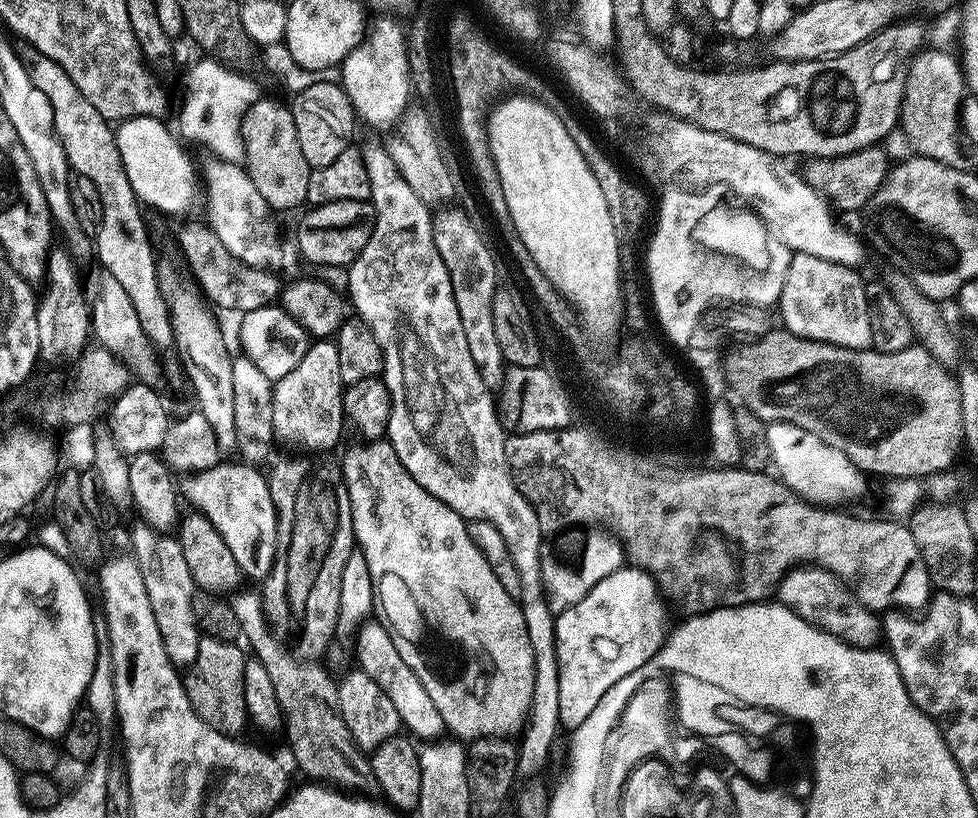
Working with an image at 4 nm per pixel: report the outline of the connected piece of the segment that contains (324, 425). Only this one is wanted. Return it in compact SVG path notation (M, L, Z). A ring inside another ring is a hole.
M317 339L294 370L275 381L270 403L271 427L276 427L282 439L300 448L324 452L339 442L346 429L345 395L346 385L340 381L340 349L331 339Z

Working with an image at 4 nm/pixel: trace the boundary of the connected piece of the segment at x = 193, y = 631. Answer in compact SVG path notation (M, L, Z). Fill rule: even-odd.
M145 522L137 523L132 528L131 555L136 559L146 592L150 594L150 606L154 609L167 657L177 668L186 668L196 661L200 649L199 625L193 612L193 598L196 593L193 575L190 574L190 568L182 552L160 552L162 544L158 540L158 533L161 529L153 528Z

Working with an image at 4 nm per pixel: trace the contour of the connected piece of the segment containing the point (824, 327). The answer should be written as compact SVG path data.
M805 252L795 253L788 261L778 301L783 327L793 336L836 344L840 348L872 348L868 289L858 273L853 268L814 258Z

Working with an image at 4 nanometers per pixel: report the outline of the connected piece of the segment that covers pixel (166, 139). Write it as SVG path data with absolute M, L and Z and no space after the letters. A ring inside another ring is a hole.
M129 117L115 129L116 145L137 199L147 207L150 205L168 214L182 214L194 200L196 172L191 158L179 144L181 141L162 123L159 117Z

